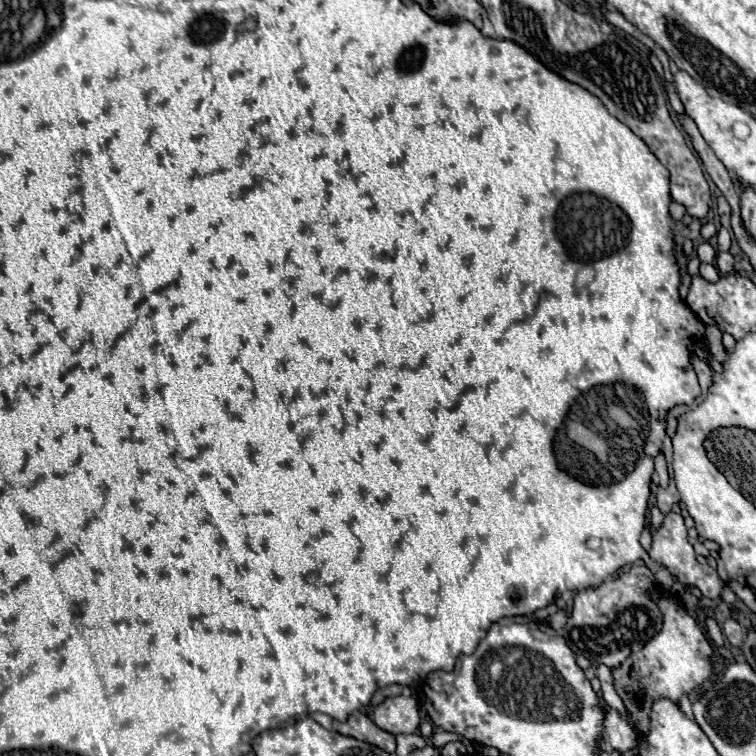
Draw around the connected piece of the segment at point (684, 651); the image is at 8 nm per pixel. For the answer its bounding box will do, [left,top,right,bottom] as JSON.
[612,593,714,737]

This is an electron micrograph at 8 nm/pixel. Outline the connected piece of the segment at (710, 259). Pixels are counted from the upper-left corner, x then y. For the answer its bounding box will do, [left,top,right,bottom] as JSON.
[696,243,716,263]

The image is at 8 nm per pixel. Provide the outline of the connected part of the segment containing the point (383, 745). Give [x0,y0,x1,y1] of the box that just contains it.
[334,711,396,753]

